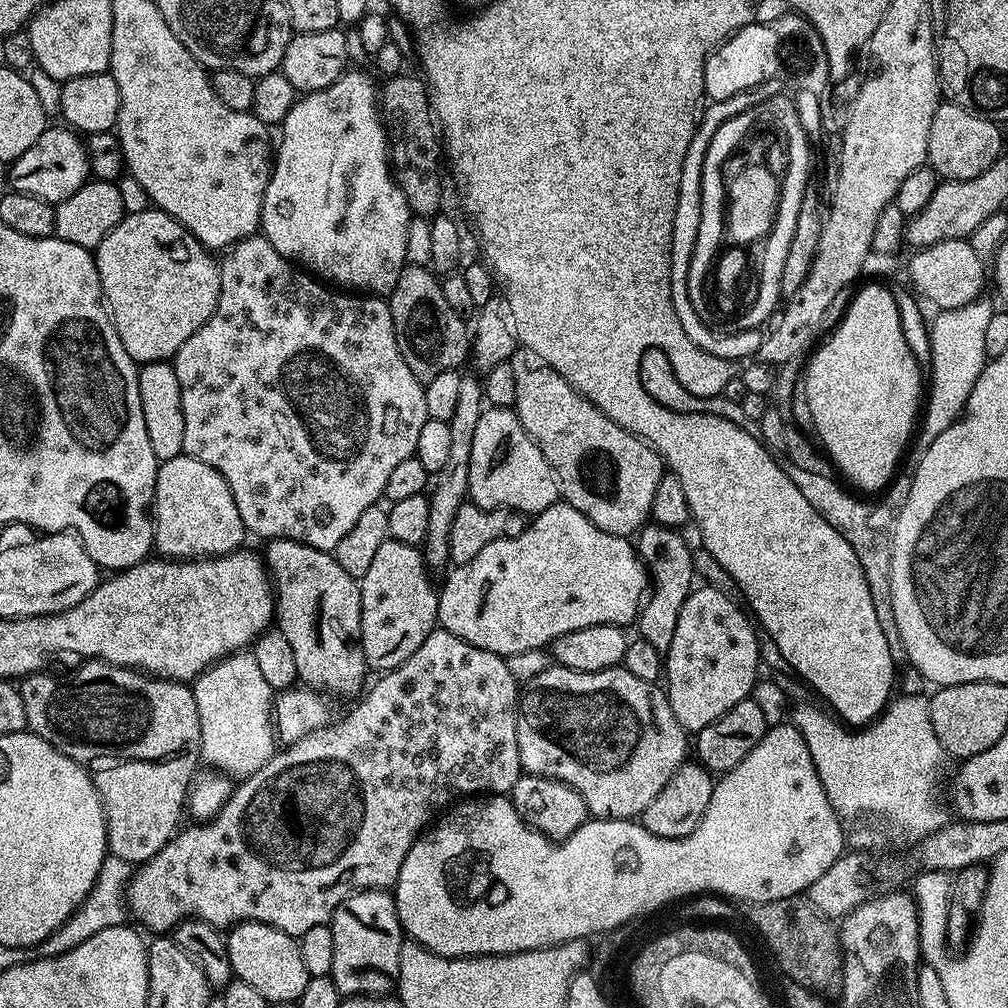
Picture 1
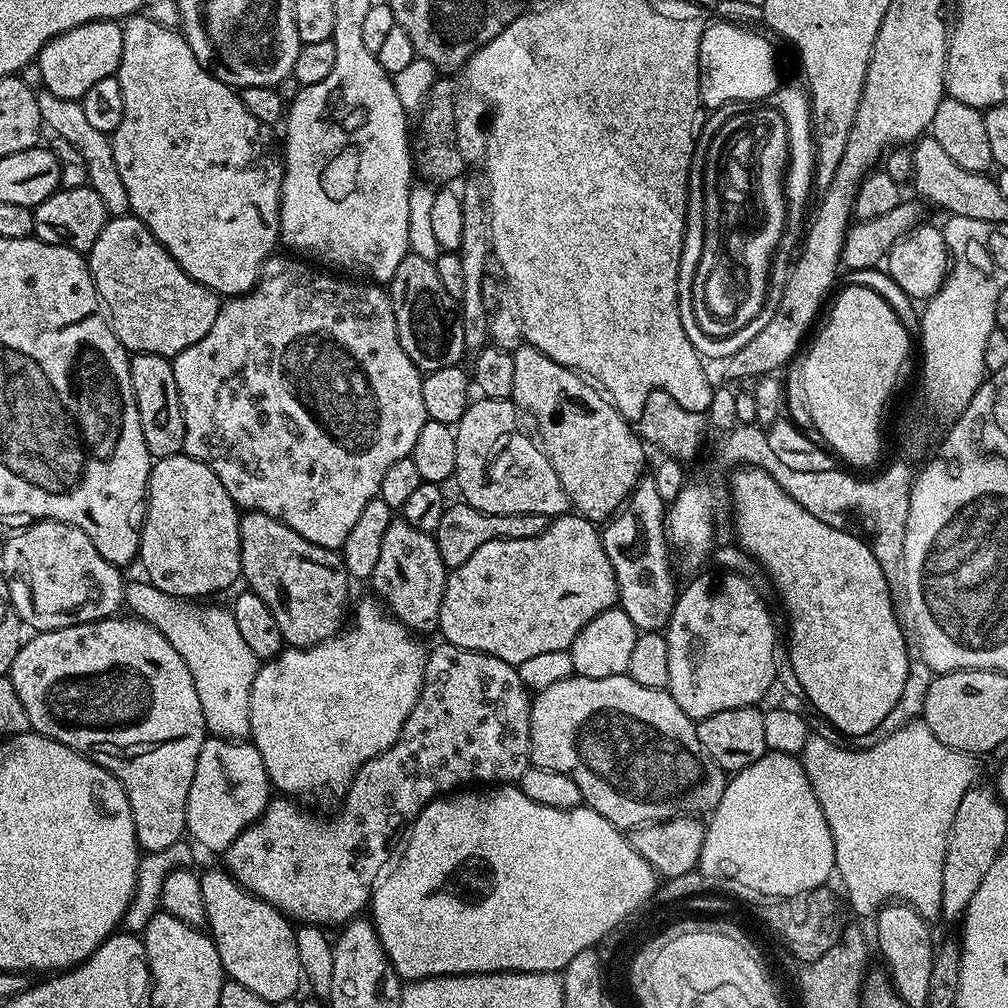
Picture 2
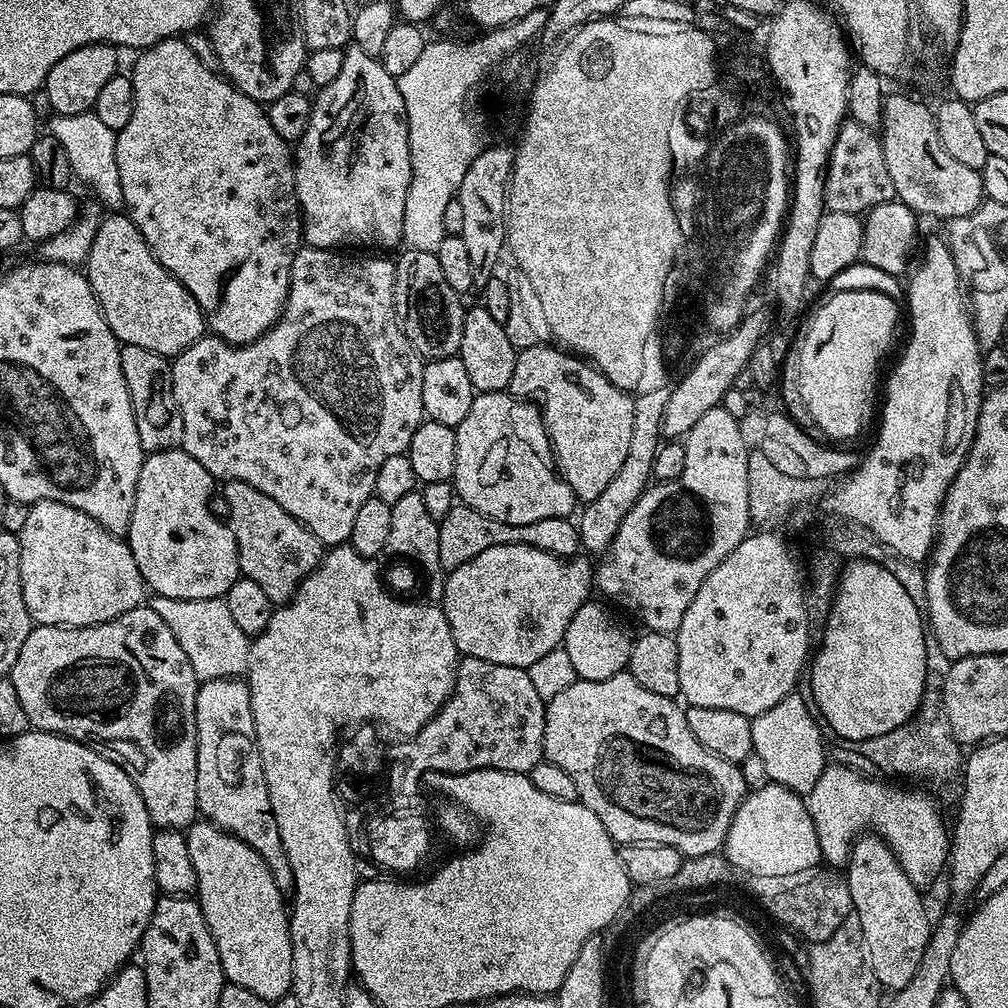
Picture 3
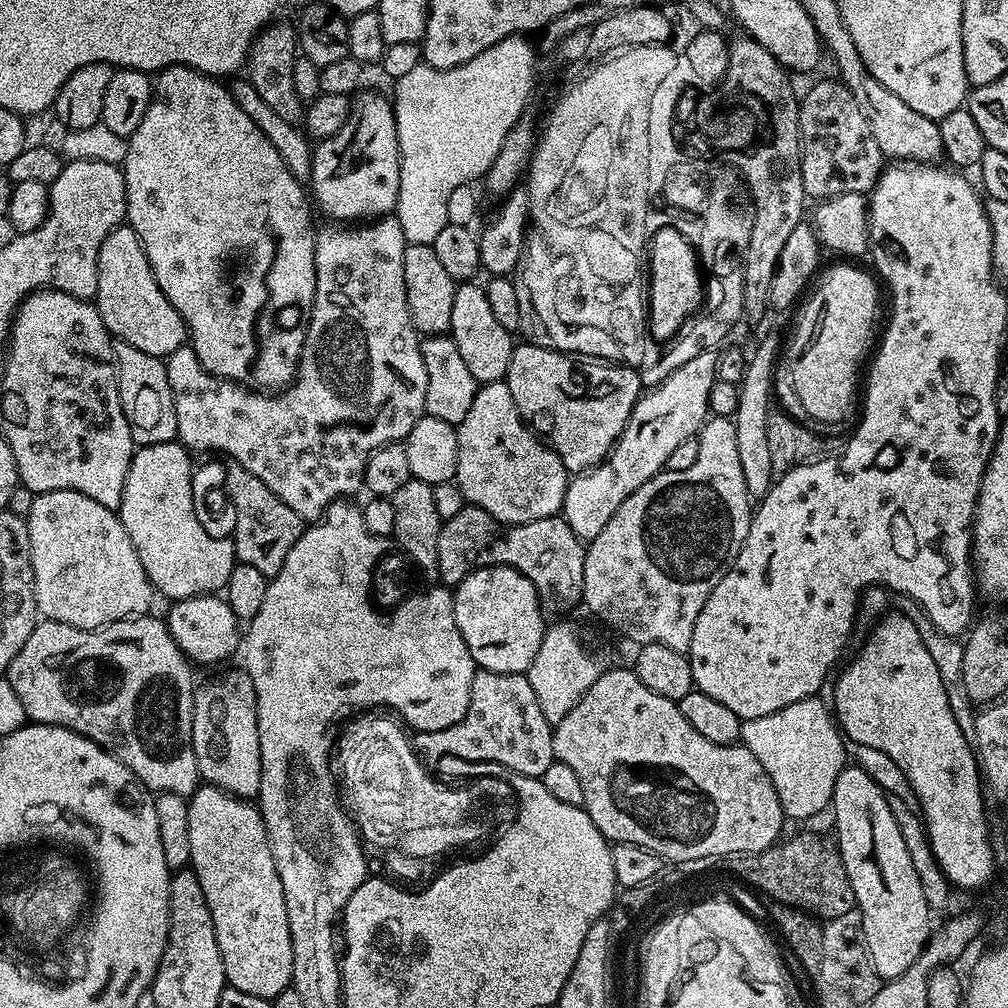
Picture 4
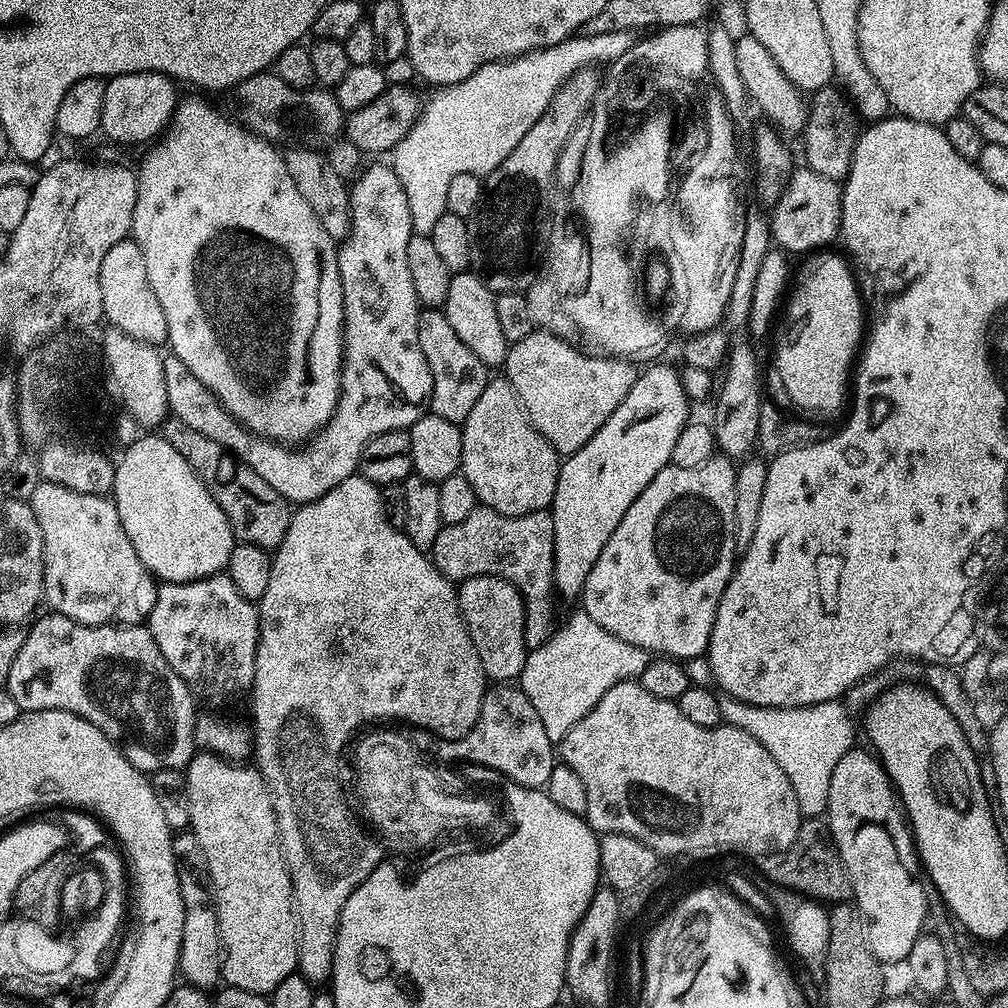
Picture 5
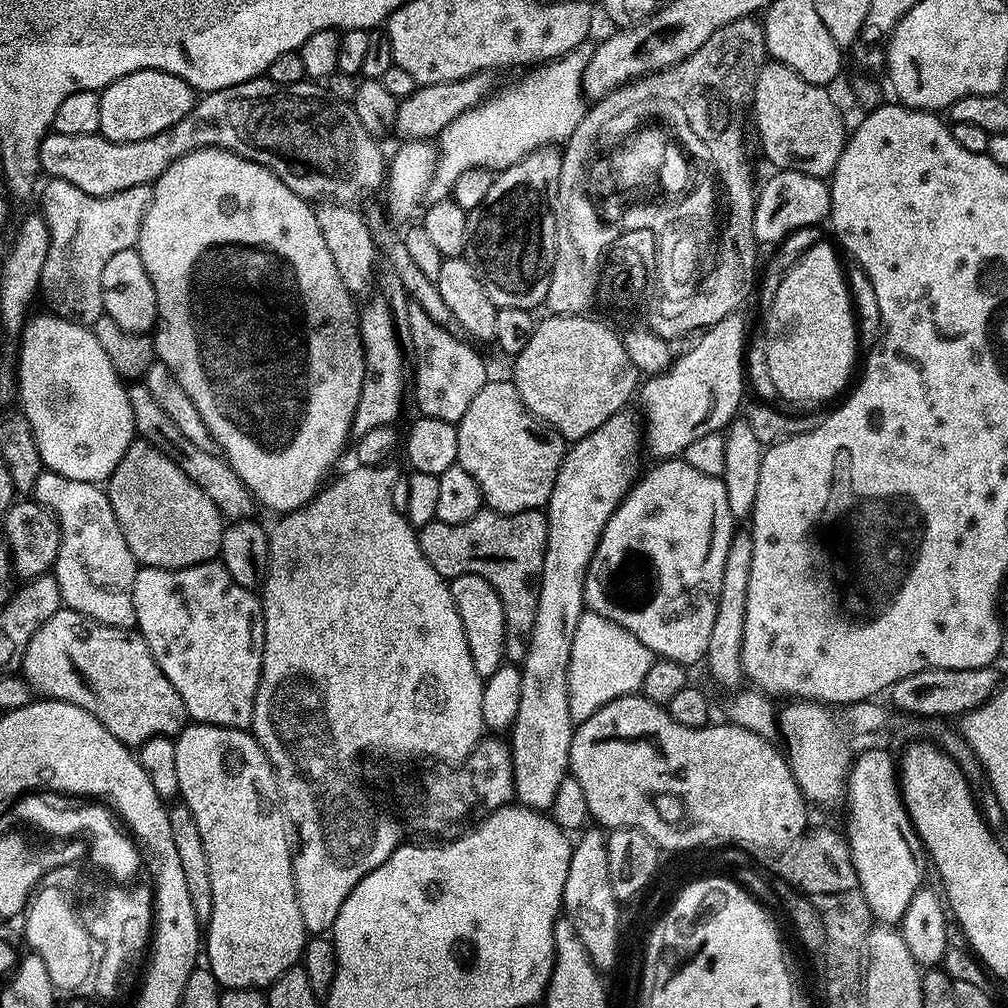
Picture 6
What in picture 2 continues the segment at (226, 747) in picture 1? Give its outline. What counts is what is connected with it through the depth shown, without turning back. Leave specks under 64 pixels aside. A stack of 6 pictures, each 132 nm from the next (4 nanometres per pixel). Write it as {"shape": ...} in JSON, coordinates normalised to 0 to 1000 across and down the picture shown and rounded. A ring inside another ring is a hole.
{"shape":[[[142,574],[124,578],[123,599],[136,615],[154,619],[157,626],[181,649],[200,696],[202,718],[211,731],[241,735],[248,727],[248,685],[256,656],[252,645],[240,634],[232,609],[225,602],[197,603],[194,597],[180,597],[176,592],[157,585]]]}

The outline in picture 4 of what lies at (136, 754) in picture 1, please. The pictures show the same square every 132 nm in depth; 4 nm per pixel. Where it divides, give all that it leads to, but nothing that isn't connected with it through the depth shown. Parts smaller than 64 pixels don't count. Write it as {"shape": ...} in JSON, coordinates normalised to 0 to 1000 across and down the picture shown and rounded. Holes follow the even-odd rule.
{"shape":[[[151,609],[134,610],[125,615],[106,619],[104,623],[74,623],[73,621],[65,621],[62,617],[41,614],[30,629],[30,633],[26,633],[26,641],[22,641],[22,645],[18,645],[18,649],[10,657],[6,674],[10,681],[14,683],[15,688],[18,688],[19,695],[22,696],[22,701],[29,715],[38,718],[53,718],[59,722],[75,726],[78,730],[85,731],[86,734],[92,734],[93,737],[104,742],[106,746],[116,750],[138,772],[139,777],[152,787],[172,786],[187,792],[194,785],[200,774],[189,730],[192,688],[192,678],[190,679],[191,660],[183,650],[183,646],[173,637],[166,618],[162,614],[154,615],[152,611]]]}

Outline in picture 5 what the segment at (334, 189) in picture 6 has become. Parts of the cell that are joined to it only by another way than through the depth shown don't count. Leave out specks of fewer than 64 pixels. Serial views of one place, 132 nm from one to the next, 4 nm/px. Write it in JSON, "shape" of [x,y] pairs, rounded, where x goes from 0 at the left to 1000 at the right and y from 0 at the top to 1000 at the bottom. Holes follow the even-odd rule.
{"shape":[[[266,69],[244,77],[244,81],[229,88],[228,95],[231,107],[229,110],[233,118],[247,131],[268,139],[275,145],[301,145],[321,149],[332,144],[341,130],[343,112],[335,105],[328,90],[317,85],[292,88],[278,75]]]}

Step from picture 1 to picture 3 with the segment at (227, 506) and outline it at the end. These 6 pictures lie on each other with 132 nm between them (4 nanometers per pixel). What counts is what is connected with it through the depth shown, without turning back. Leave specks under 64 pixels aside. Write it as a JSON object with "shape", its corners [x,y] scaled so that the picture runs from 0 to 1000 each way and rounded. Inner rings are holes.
{"shape":[[[179,444],[144,451],[141,466],[137,470],[125,539],[133,550],[140,573],[154,590],[178,595],[221,593],[225,591],[228,581],[239,574],[236,542],[229,523],[210,509],[210,480],[212,473],[204,466],[204,462]]]}

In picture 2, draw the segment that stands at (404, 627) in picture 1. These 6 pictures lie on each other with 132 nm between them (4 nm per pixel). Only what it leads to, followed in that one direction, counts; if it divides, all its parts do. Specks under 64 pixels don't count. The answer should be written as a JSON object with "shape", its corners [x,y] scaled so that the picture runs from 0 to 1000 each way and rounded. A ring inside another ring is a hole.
{"shape":[[[390,514],[379,533],[379,547],[375,562],[371,562],[367,580],[374,587],[372,590],[376,598],[410,628],[432,628],[437,618],[438,589],[444,569],[445,564],[438,558],[438,550],[435,550],[432,531],[407,522],[407,518],[399,514]]]}

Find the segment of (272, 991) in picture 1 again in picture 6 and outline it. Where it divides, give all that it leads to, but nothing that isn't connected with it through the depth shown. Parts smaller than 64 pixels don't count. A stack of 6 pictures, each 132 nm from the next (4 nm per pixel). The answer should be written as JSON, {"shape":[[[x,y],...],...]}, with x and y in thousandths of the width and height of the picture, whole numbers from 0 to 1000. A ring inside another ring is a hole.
{"shape":[[[184,718],[179,729],[174,731],[173,761],[177,764],[178,793],[192,808],[192,815],[196,815],[196,827],[200,827],[200,839],[204,839],[204,855],[208,855],[208,879],[210,880],[210,906],[204,915],[204,959],[210,963],[219,981],[224,980],[256,980],[265,981],[267,976],[275,972],[284,962],[295,959],[302,947],[304,926],[300,915],[300,903],[296,903],[296,891],[290,866],[290,850],[292,841],[286,838],[288,817],[278,792],[278,778],[274,775],[274,766],[270,762],[268,752],[260,744],[249,725],[240,722],[221,722],[215,718]]]}

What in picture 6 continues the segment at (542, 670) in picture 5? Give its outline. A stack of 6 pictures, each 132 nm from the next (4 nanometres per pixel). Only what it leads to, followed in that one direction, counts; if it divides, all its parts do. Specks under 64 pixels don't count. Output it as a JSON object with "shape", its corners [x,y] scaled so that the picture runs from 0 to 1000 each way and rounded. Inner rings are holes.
{"shape":[[[580,605],[573,613],[573,625],[569,625],[569,641],[565,641],[563,695],[568,715],[585,712],[615,690],[634,688],[648,654],[644,643],[637,641],[629,629],[605,617],[605,613],[597,613],[597,609]]]}

